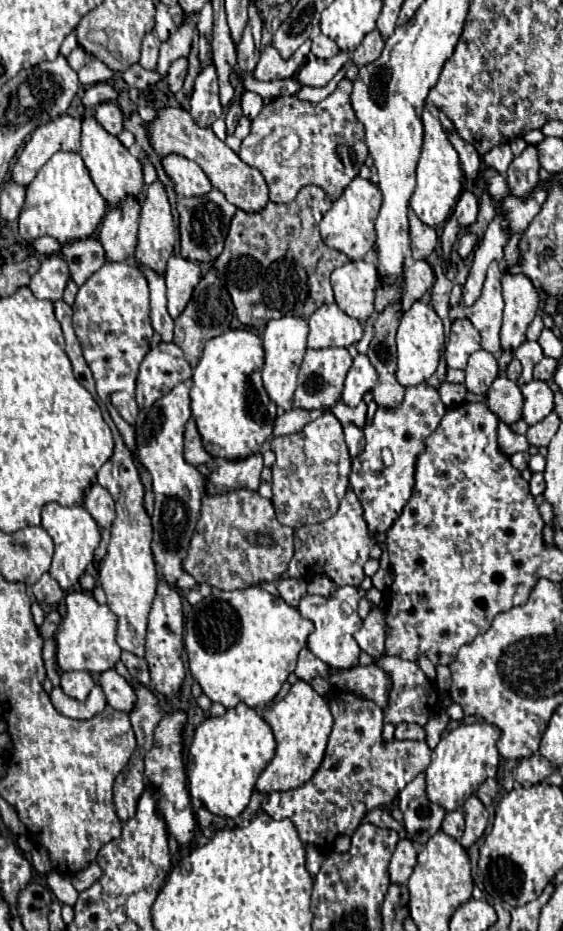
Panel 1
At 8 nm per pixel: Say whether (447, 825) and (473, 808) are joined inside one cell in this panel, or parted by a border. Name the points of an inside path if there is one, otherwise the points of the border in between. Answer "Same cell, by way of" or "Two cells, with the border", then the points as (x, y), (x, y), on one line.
Two cells, with the border (461, 809), (461, 811), (463, 811), (465, 820), (465, 830), (464, 835), (461, 839), (461, 843)

